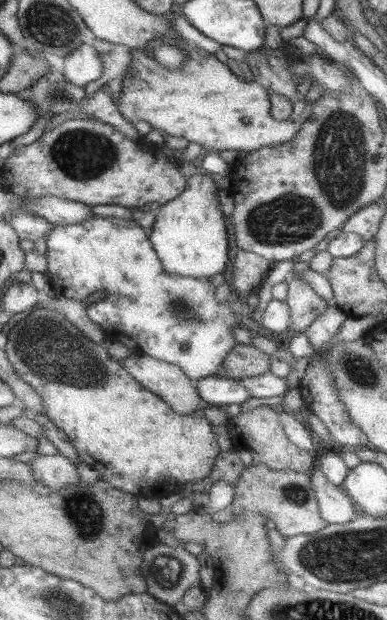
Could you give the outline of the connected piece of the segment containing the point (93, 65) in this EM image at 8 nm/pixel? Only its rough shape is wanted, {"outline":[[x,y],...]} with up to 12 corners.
{"outline":[[83,44],[65,57],[64,73],[81,86],[104,75],[104,56]]}

